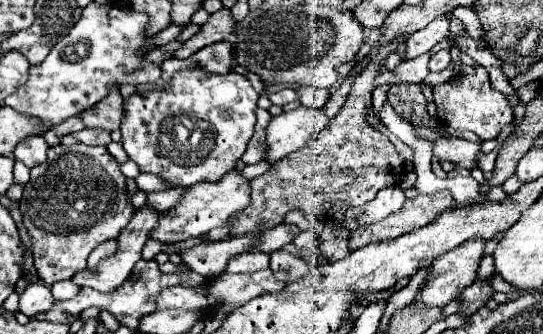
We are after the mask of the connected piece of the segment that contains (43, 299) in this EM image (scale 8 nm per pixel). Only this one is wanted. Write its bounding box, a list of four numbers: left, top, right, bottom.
[19,282,53,318]

